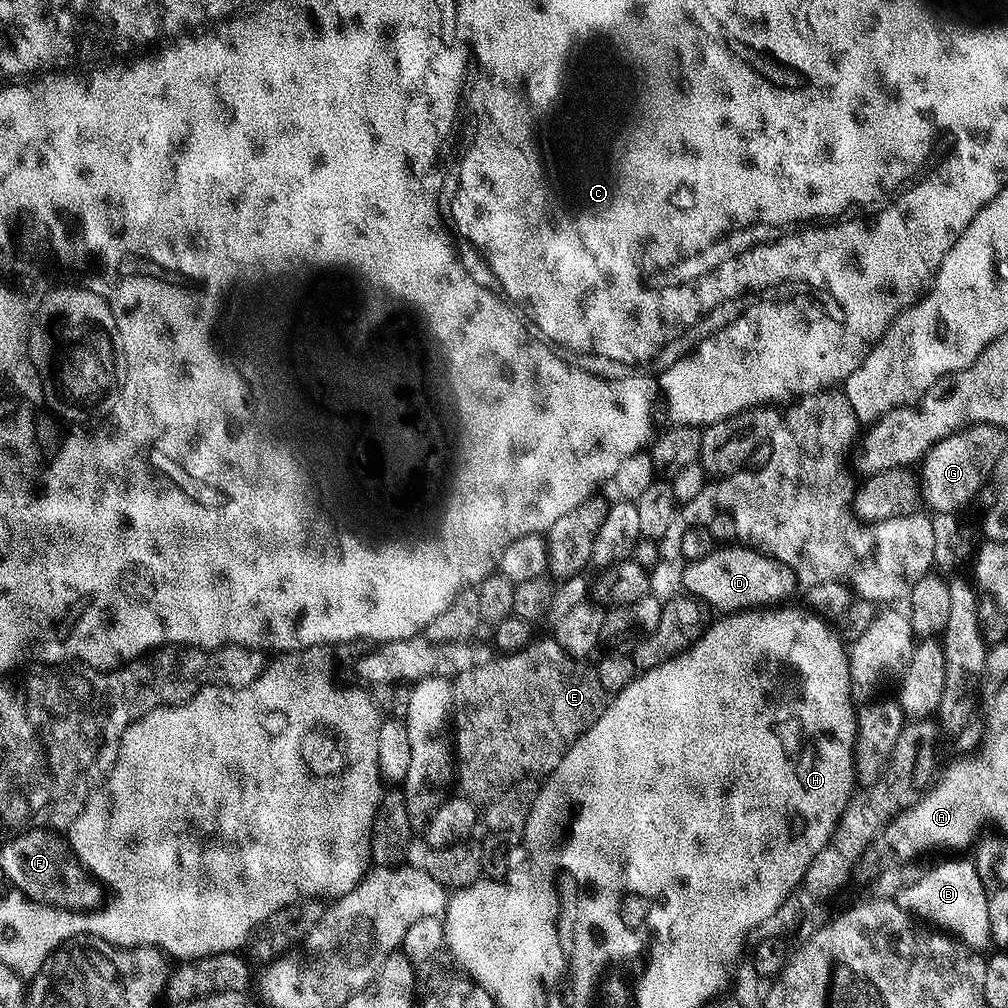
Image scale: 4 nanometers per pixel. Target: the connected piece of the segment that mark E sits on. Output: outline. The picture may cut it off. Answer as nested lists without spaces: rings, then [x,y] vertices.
[[[555,638],[548,640],[540,640],[529,643],[528,647],[521,649],[513,654],[504,654],[499,658],[493,658],[490,662],[486,662],[486,666],[474,666],[474,670],[466,670],[461,676],[455,677],[452,686],[452,715],[454,717],[454,776],[458,781],[459,791],[477,806],[487,806],[498,793],[504,792],[509,788],[515,780],[523,780],[525,778],[540,778],[545,774],[552,772],[554,766],[558,766],[558,762],[562,762],[562,758],[566,754],[566,750],[570,750],[577,738],[579,738],[592,723],[600,717],[604,712],[606,703],[606,693],[602,682],[598,682],[598,674],[595,667],[591,663],[585,662],[583,659],[566,654],[566,650],[562,650],[562,646],[558,646]]]

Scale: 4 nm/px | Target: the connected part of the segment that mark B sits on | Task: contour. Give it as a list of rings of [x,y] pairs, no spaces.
[[[971,859],[948,860],[945,864],[929,867],[924,876],[910,886],[910,890],[902,890],[898,903],[921,921],[964,941],[971,948],[984,950],[987,944],[993,943],[986,890]]]

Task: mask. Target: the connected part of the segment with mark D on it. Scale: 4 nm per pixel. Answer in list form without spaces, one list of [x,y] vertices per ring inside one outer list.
[[[716,546],[706,558],[687,561],[683,566],[683,591],[709,609],[717,608],[720,614],[776,606],[798,588],[796,575],[786,565],[747,546]]]

